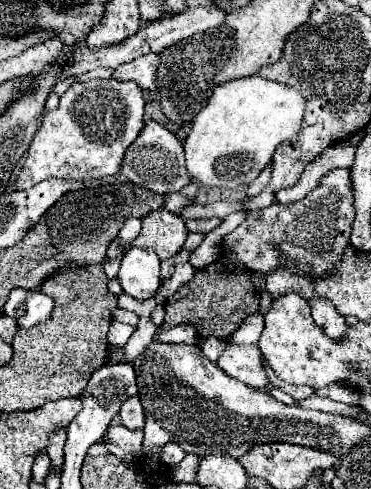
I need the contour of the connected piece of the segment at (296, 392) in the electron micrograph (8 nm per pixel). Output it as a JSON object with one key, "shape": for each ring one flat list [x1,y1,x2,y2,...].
{"shape":[[266,368,266,370,268,370,268,380,270,380,270,384,272,384,272,386,280,388,282,391,297,400,301,400,315,394,315,390,310,386,286,384,284,381,280,380,278,376,274,376,274,372,272,372,270,368]]}

